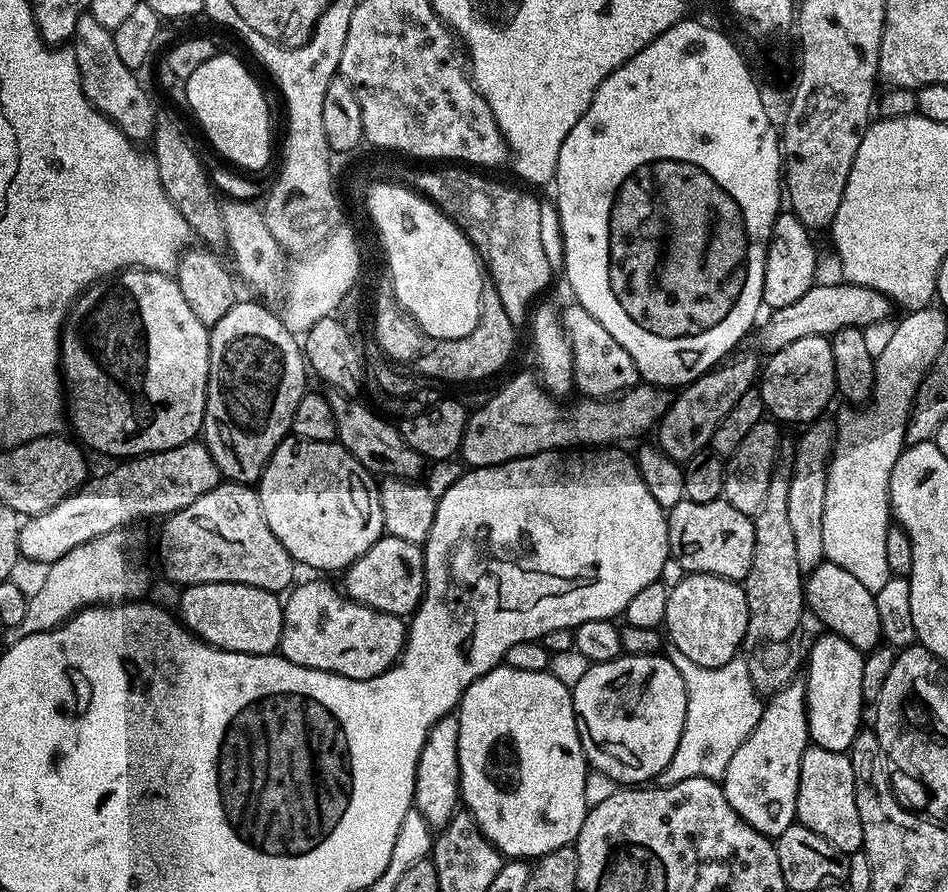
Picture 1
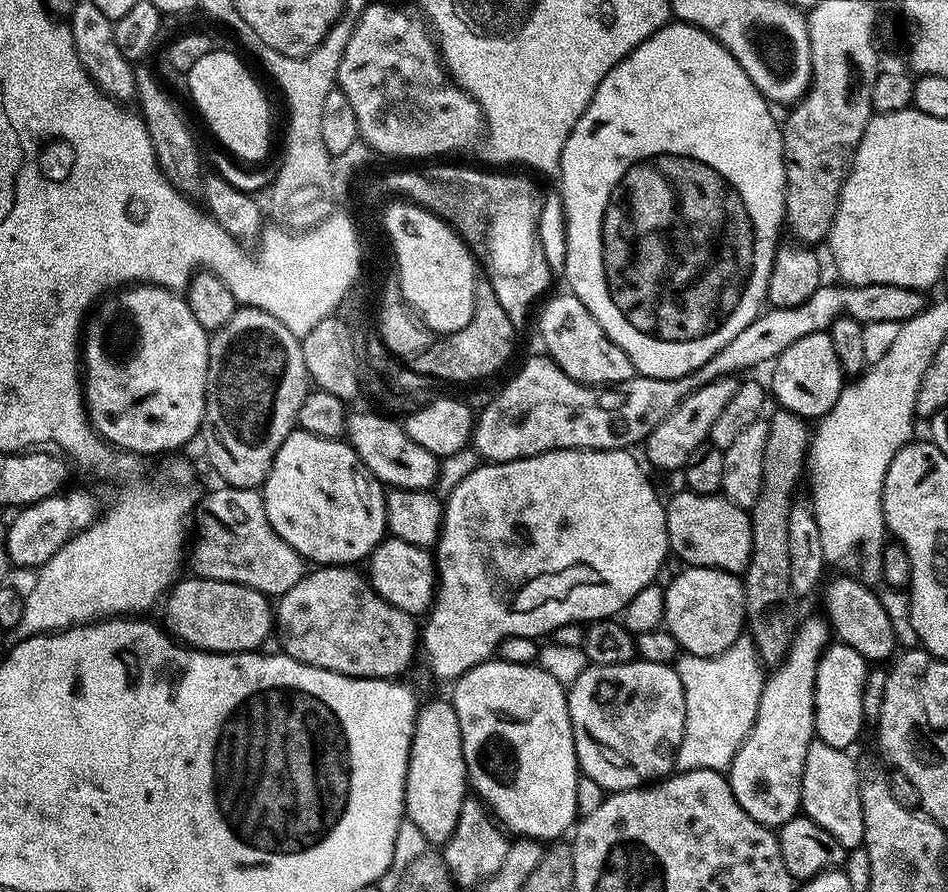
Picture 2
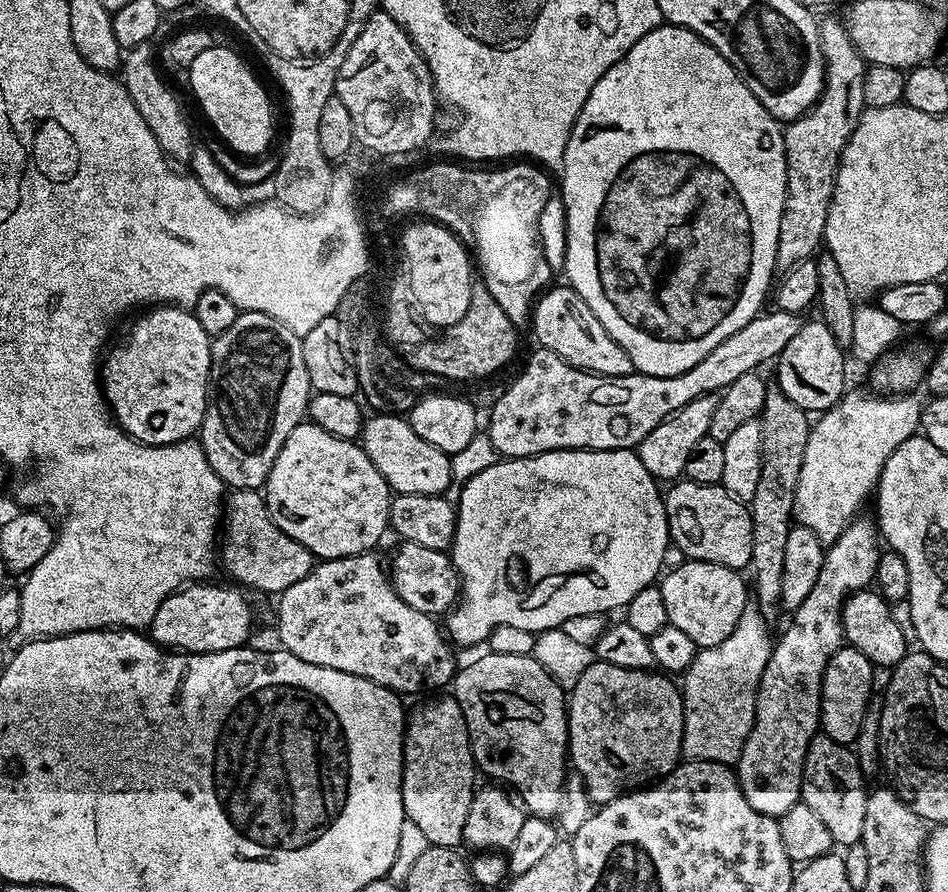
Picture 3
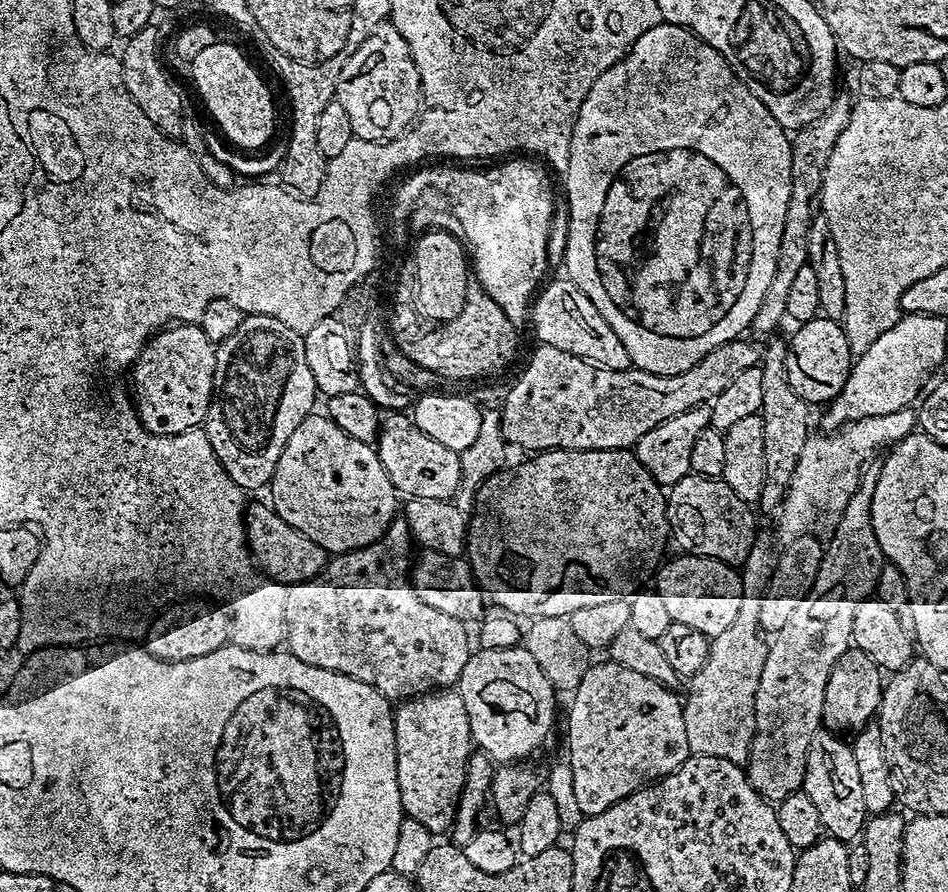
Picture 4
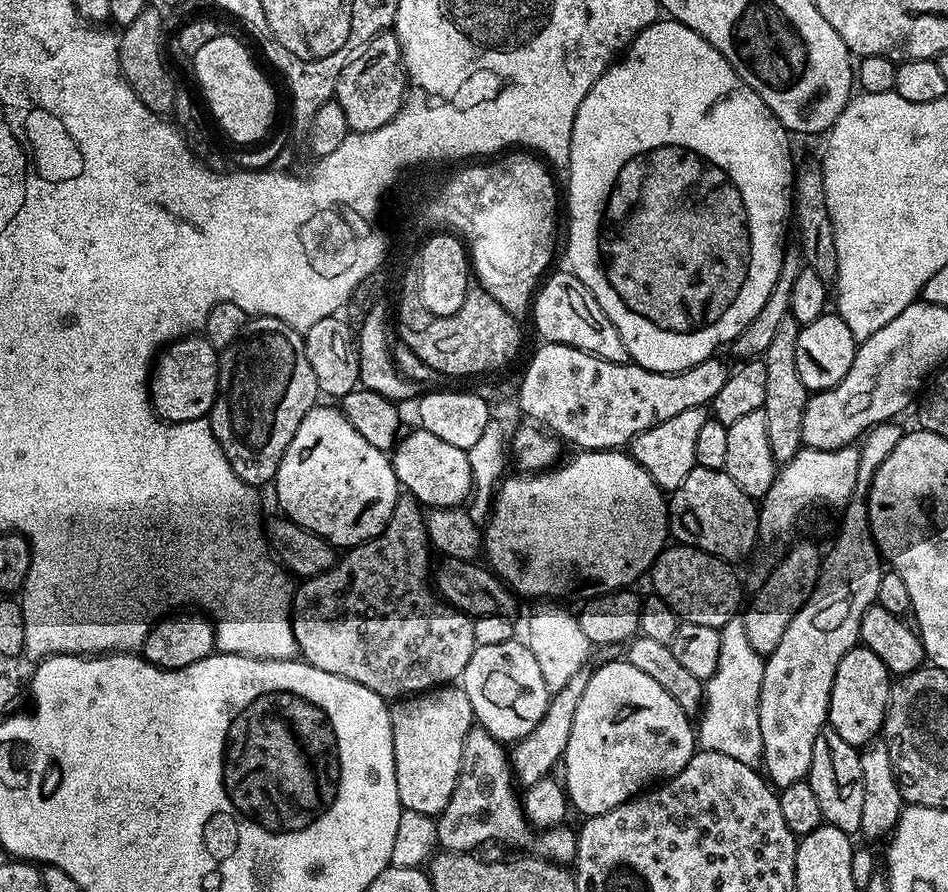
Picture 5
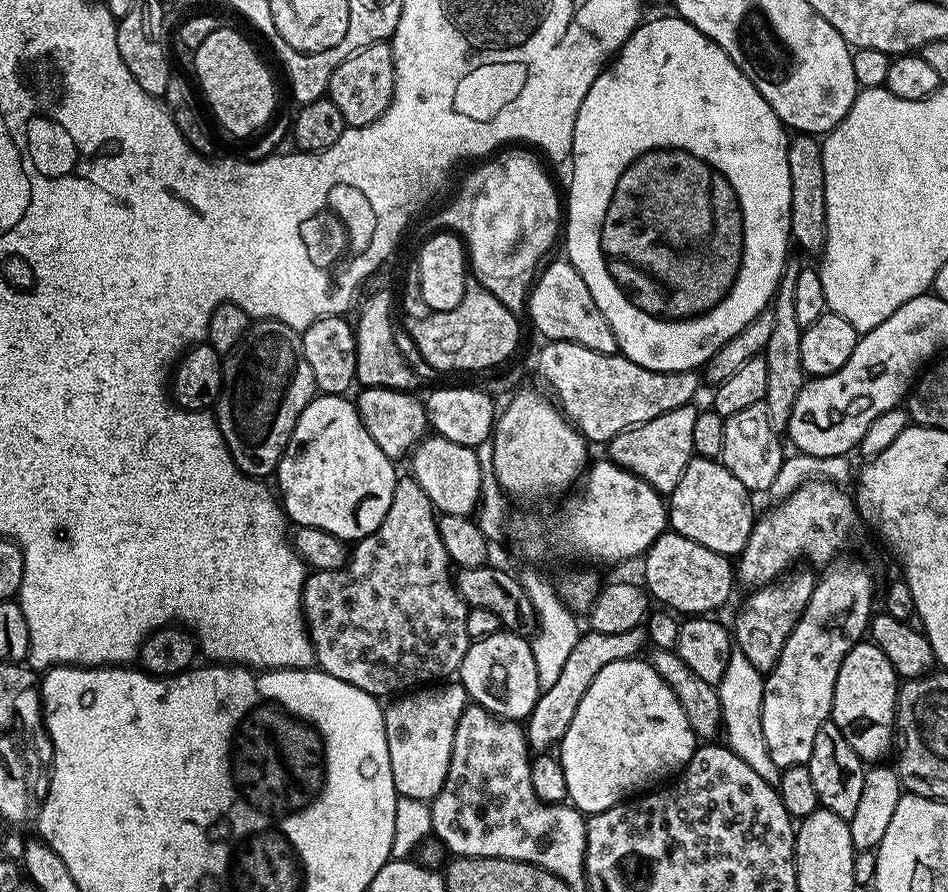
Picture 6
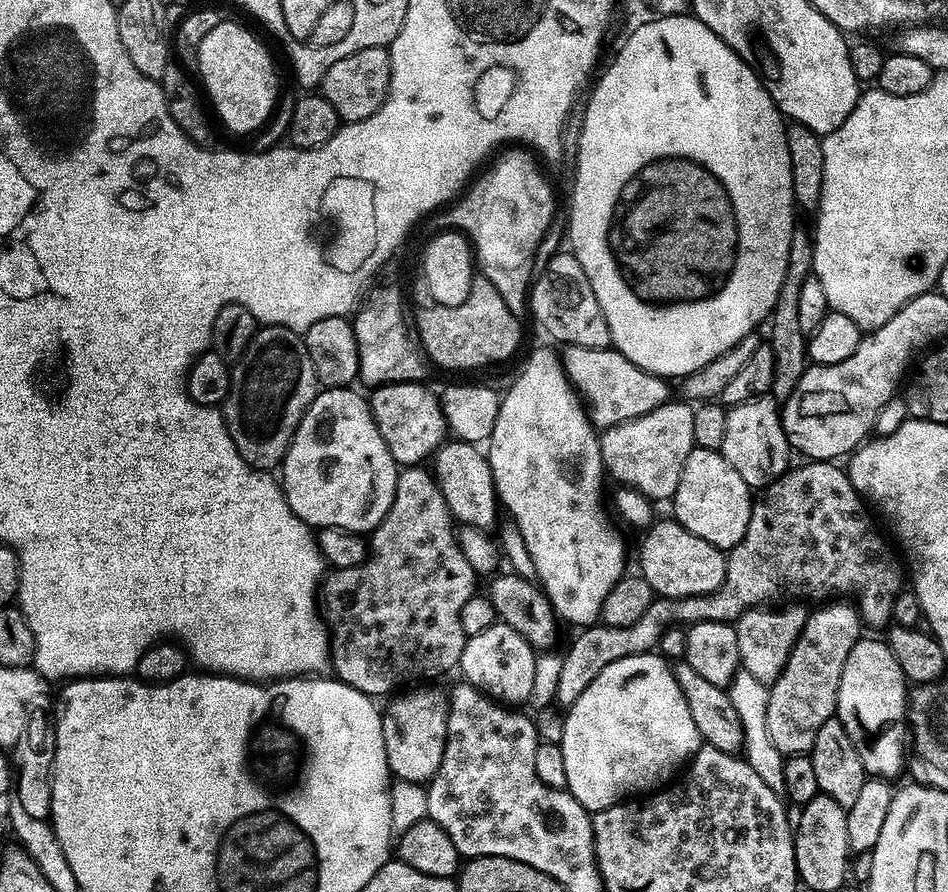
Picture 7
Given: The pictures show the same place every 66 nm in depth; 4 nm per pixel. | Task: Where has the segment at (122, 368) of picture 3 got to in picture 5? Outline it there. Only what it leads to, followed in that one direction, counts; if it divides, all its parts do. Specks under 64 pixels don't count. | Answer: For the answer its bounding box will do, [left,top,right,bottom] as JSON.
[150,334,221,424]

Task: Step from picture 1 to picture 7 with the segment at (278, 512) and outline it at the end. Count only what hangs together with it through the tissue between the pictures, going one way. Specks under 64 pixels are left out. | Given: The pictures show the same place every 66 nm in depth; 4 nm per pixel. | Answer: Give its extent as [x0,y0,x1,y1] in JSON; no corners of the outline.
[282,389,396,534]

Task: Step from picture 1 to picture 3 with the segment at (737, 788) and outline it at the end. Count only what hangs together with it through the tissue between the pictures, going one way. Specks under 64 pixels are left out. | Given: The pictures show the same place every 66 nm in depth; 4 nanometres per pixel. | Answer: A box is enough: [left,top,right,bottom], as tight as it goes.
[734,517,882,818]

